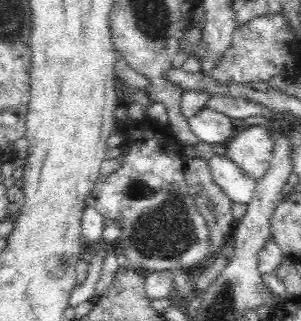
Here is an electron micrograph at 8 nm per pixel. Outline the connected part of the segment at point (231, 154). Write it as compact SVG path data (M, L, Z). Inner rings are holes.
M252 125L232 137L224 154L254 180L260 180L273 156L274 139L264 125Z

